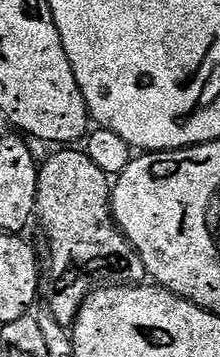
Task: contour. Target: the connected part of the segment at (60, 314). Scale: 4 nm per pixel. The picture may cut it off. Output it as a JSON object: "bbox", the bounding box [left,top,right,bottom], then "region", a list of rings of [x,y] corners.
{"bbox":[36,149,147,328],"region":[[[57,149],[46,163],[40,164],[37,172],[37,209],[36,218],[41,218],[45,230],[45,243],[49,246],[49,264],[44,264],[43,278],[39,291],[44,306],[59,321],[59,325],[72,328],[77,320],[81,302],[98,285],[140,285],[146,282],[147,272],[139,253],[131,245],[121,228],[113,222],[111,206],[111,179],[91,161],[91,157],[81,149]]]}

